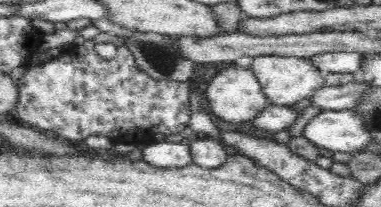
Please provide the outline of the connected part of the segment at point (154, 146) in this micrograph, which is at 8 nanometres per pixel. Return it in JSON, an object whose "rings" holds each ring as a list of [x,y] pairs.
{"rings":[[[150,140],[141,146],[142,160],[159,168],[184,168],[193,163],[189,145]]]}

